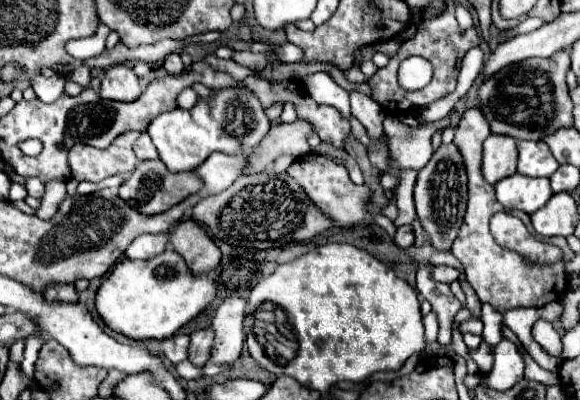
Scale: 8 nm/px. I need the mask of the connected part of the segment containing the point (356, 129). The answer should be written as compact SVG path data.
M350 118L350 125L351 125L351 133L359 139L363 145L368 148L370 146L370 138L368 138L368 135L366 134L366 131L364 130L364 127L360 122L355 118Z

